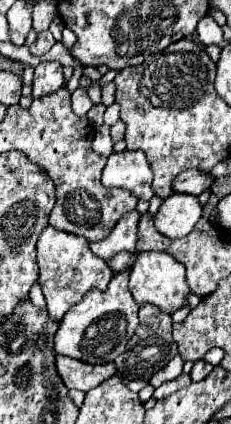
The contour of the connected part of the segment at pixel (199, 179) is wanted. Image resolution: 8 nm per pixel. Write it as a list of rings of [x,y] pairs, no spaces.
[[[184,170],[174,178],[172,188],[174,188],[174,192],[180,192],[180,194],[200,196],[204,190],[208,190],[212,186],[212,182],[214,182],[214,178],[210,174],[202,174],[198,170]]]

